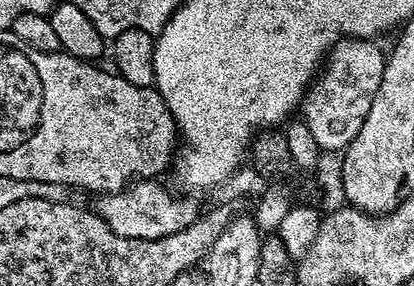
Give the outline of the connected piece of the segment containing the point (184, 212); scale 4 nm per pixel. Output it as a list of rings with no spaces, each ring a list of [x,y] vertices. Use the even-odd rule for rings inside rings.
[[[137,179],[120,193],[106,193],[96,198],[95,211],[115,231],[115,235],[127,239],[163,239],[183,231],[199,216],[197,205],[185,197],[176,197],[164,189],[157,179]]]

